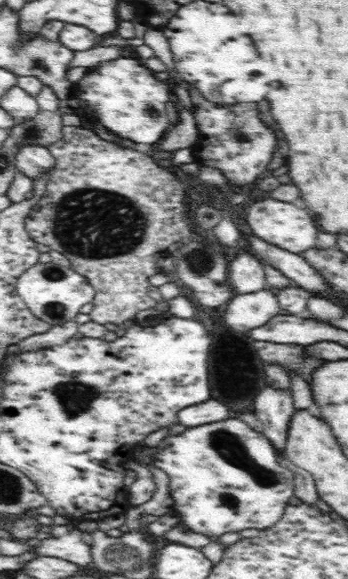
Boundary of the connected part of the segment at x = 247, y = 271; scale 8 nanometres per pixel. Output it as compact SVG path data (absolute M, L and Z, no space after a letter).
M238 250L235 258L230 260L229 285L236 295L247 295L268 287L263 263L254 258L251 252Z

